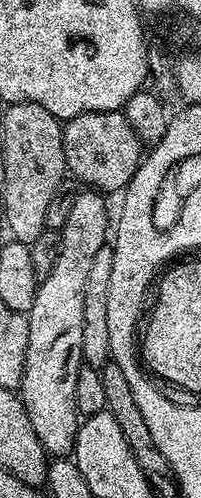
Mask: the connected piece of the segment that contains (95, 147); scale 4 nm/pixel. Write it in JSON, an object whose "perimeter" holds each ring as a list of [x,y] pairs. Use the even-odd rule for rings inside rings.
{"perimeter":[[[122,111],[77,114],[63,124],[63,145],[68,173],[80,185],[103,194],[122,193],[141,163],[141,141]]]}

